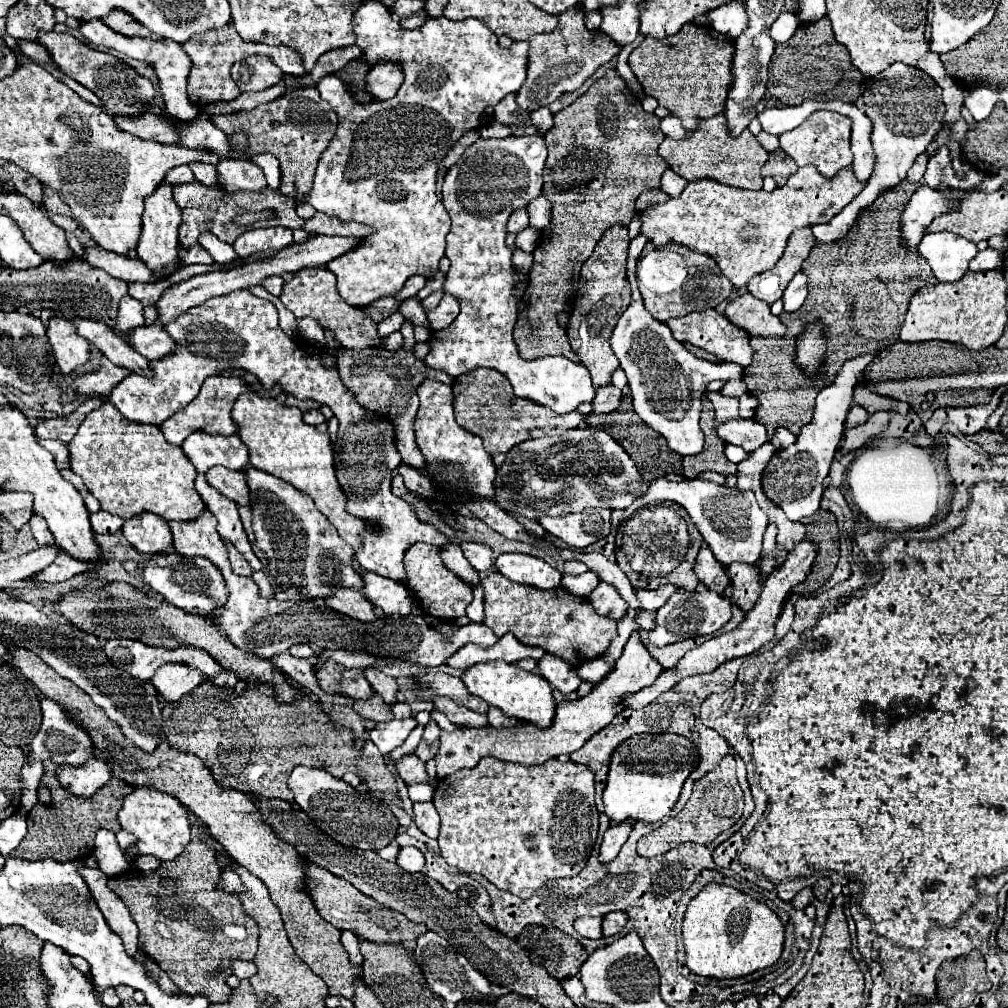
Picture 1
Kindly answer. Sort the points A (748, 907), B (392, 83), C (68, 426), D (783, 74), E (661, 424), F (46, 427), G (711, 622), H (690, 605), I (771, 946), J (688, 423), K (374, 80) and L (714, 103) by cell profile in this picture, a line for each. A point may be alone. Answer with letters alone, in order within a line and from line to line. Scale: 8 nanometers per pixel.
A I
B K
C F
D
E J
G H
L

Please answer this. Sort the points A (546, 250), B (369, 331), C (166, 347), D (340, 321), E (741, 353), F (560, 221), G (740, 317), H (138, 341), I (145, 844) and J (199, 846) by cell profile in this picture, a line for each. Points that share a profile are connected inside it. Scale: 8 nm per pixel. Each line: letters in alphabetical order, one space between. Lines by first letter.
A F
B D
C H
E
G
I
J

